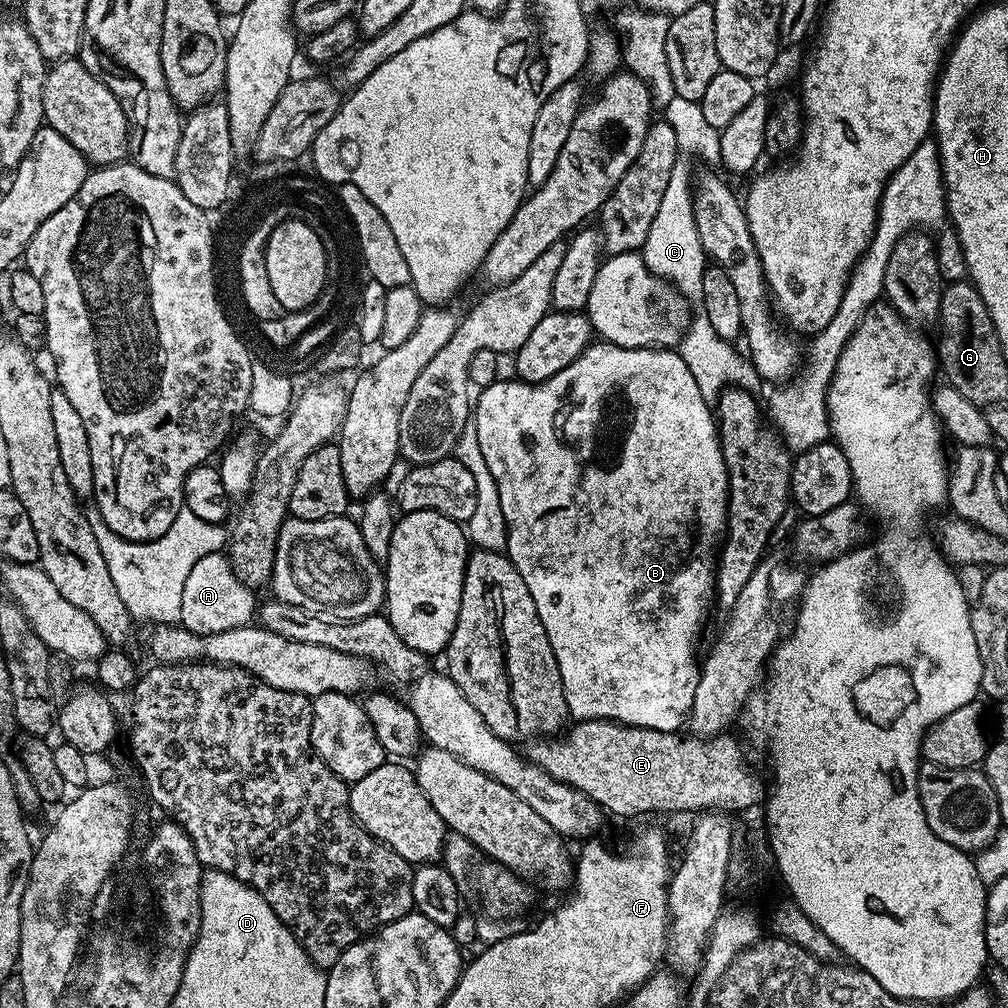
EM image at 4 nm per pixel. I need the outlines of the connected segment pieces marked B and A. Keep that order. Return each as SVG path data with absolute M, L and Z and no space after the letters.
M593 342L584 349L584 352L566 370L558 370L560 384L556 384L556 392L532 392L532 384L523 380L513 379L513 384L501 383L499 386L479 389L474 400L474 425L477 430L478 446L486 458L486 466L496 479L498 499L502 504L502 513L508 526L508 544L506 555L512 560L513 566L522 574L530 595L538 608L538 617L542 620L543 629L553 647L554 658L557 659L558 670L561 671L562 686L565 688L566 706L569 717L573 721L581 720L610 720L618 724L629 724L635 728L649 728L663 732L680 732L685 727L688 716L694 706L694 690L698 690L698 682L702 671L701 665L696 662L696 643L700 640L700 631L704 628L704 618L707 616L708 602L714 598L716 589L716 565L718 563L718 549L726 535L728 526L728 471L726 462L722 458L720 445L720 430L714 415L713 405L706 398L702 398L702 390L698 390L698 382L694 382L694 374L690 374L690 366L680 357L679 351L671 348L623 348L617 344L607 342Z
M223 551L214 554L206 554L206 558L201 558L196 565L191 568L190 575L186 577L186 587L182 589L182 618L180 624L186 630L190 630L198 636L210 636L212 634L222 634L226 630L243 628L253 623L258 612L257 593L253 589L246 587L234 574L232 562Z

